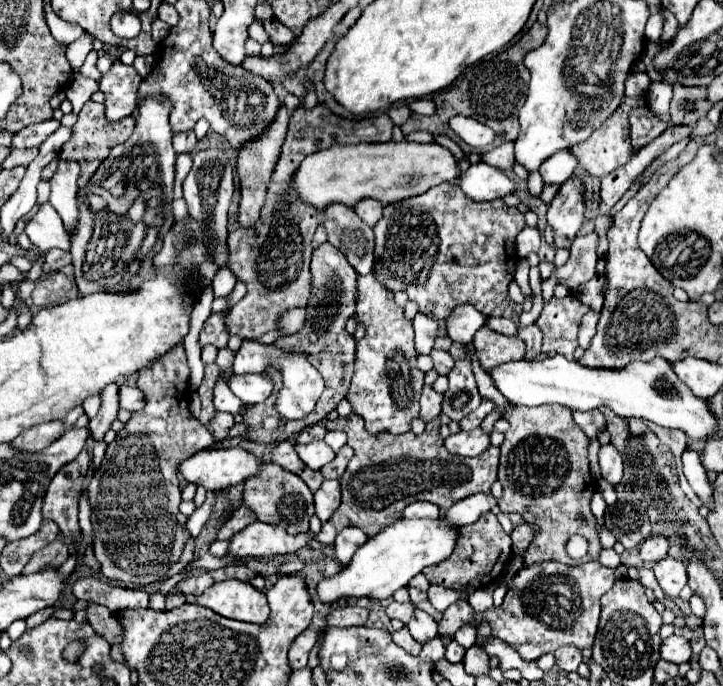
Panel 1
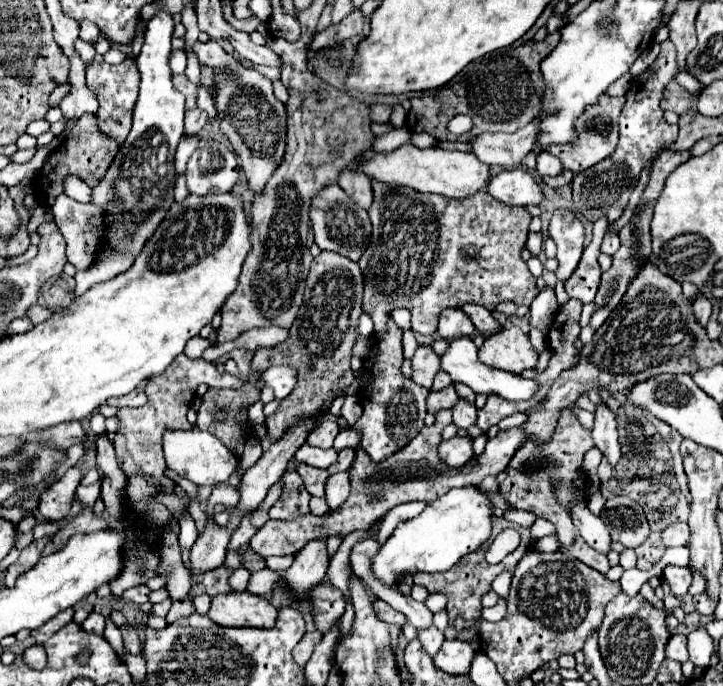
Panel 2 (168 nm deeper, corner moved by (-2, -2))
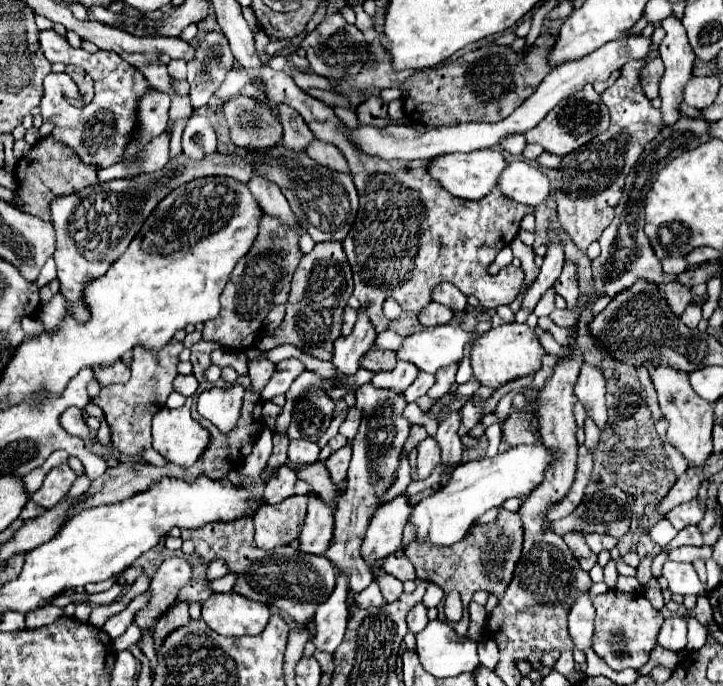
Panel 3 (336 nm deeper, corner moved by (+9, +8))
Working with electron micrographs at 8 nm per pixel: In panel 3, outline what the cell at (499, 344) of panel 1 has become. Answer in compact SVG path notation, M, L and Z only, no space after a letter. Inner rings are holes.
M502 324L498 328L492 328L490 332L476 338L472 348L472 370L474 378L482 386L500 388L516 378L536 374L542 368L542 358L546 356L546 350L542 348L536 332L528 324Z

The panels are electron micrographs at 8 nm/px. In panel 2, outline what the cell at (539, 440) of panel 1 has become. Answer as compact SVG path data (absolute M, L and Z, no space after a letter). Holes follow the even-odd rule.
M563 408L559 412L559 418L557 418L557 426L555 426L555 432L553 436L547 440L547 442L537 442L535 438L527 438L523 442L523 446L513 454L505 474L507 478L503 480L503 484L499 486L505 502L509 504L509 508L517 508L517 510L529 510L533 512L535 516L539 518L545 518L549 522L555 524L557 528L557 538L559 538L559 552L561 554L567 554L567 556L573 556L577 560L581 560L583 564L591 566L593 570L601 572L601 574L607 574L607 570L611 568L609 566L609 560L605 554L599 554L599 550L591 550L591 546L587 546L587 542L583 542L583 536L579 534L579 530L575 530L575 524L573 524L573 518L571 518L571 510L567 506L563 506L555 492L557 492L557 486L563 484L563 486L569 486L571 492L573 492L573 502L583 502L587 500L587 476L585 472L581 470L583 468L583 456L585 452L593 448L593 440L591 440L591 432L585 430L577 418L573 416L571 410Z

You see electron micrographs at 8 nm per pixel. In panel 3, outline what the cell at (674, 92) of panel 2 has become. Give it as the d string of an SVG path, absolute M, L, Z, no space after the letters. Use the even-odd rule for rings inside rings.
M652 58L644 64L644 68L640 68L640 84L644 94L652 100L658 98L658 86L664 74L664 64L660 58Z

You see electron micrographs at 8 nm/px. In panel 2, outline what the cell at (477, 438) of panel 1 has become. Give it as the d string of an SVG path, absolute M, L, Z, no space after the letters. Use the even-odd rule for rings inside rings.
M453 436L451 440L443 440L439 444L439 458L451 468L463 466L473 458L473 438L469 436Z

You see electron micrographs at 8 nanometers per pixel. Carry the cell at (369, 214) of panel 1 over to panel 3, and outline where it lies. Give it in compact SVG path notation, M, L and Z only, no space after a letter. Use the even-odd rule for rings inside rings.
M312 140L312 144L308 144L308 148L306 148L306 154L322 166L328 166L328 168L340 170L340 172L348 172L348 162L334 144L328 144L322 140Z

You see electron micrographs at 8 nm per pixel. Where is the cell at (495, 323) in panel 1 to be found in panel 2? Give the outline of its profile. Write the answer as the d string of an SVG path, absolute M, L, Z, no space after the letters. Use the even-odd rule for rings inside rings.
M465 304L463 310L467 312L467 316L471 318L471 322L481 334L493 334L497 330L503 330L503 326L497 322L497 318L487 308L477 306L477 304Z

